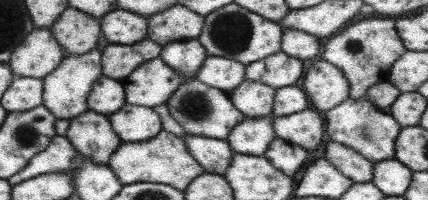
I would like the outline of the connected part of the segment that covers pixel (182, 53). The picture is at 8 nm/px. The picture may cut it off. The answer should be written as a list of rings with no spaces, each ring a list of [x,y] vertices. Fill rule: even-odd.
[[[195,39],[181,40],[163,44],[159,59],[173,71],[183,76],[183,82],[195,78],[197,70],[206,59],[204,47]]]

